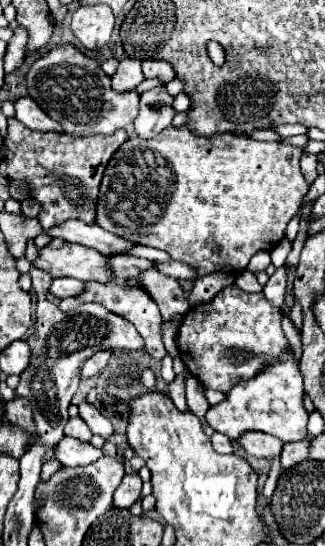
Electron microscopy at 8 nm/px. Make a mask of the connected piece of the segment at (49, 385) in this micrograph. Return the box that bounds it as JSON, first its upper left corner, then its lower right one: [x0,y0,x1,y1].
[17,295,143,445]

